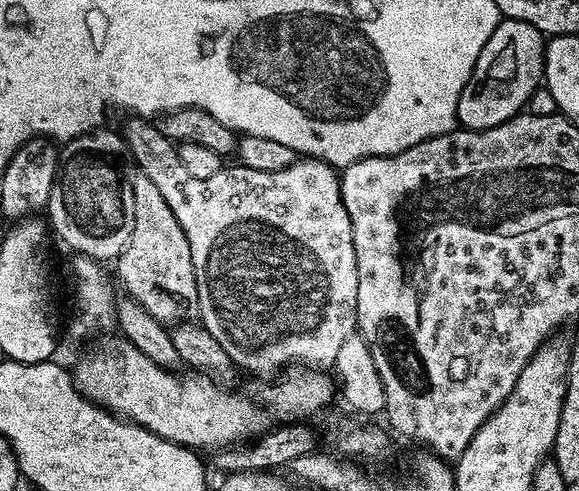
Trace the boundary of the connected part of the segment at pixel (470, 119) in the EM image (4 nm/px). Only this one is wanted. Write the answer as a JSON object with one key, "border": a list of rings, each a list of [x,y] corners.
{"border":[[[500,19],[497,30],[485,42],[469,82],[457,102],[458,123],[464,129],[480,132],[520,115],[527,100],[543,80],[545,37],[529,22]]]}

